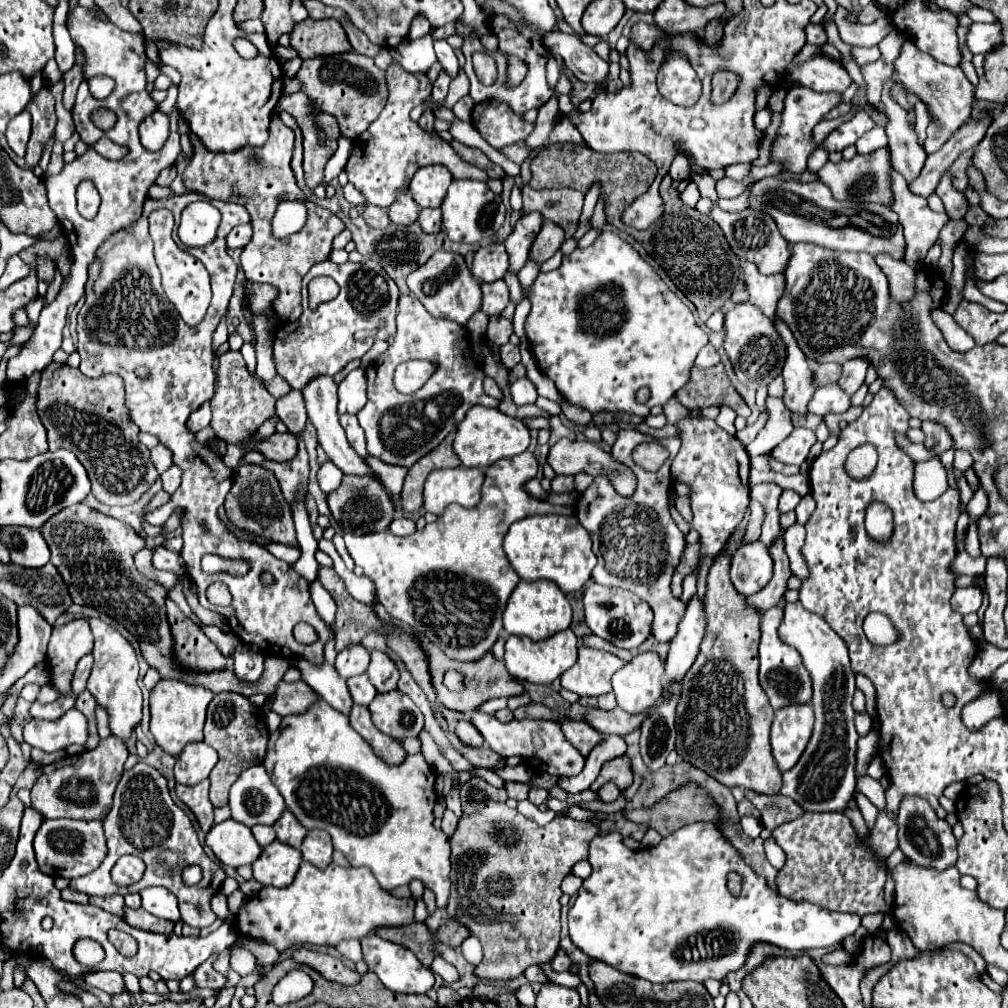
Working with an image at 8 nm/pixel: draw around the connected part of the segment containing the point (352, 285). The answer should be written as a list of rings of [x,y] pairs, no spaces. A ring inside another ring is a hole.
[[[323,261],[313,265],[303,279],[303,315],[295,323],[283,323],[275,331],[273,359],[277,365],[277,373],[283,379],[287,379],[287,383],[293,389],[303,389],[303,385],[307,385],[313,377],[319,375],[333,377],[349,361],[363,357],[373,347],[375,339],[385,341],[389,335],[395,333],[397,299],[399,299],[397,285],[375,261],[343,265]],[[319,275],[333,277],[341,291],[335,299],[319,305],[317,309],[309,309],[307,285],[311,279]],[[381,321],[385,321],[383,327],[379,327]]]

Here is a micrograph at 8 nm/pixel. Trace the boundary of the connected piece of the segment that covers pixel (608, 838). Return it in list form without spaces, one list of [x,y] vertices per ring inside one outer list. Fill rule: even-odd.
[[[691,823],[691,825],[685,825],[683,829],[677,829],[673,835],[665,837],[659,845],[655,847],[643,847],[639,851],[631,851],[623,845],[621,841],[621,835],[619,833],[607,833],[605,837],[603,835],[597,835],[593,841],[591,841],[591,849],[589,849],[589,863],[593,867],[593,873],[589,879],[583,881],[581,885],[581,893],[577,895],[575,899],[575,905],[571,907],[569,911],[569,937],[573,941],[575,947],[579,947],[583,953],[587,953],[591,959],[597,959],[597,961],[603,961],[615,969],[619,969],[621,973],[629,973],[629,975],[635,975],[635,977],[641,977],[641,979],[647,979],[651,983],[671,983],[671,981],[705,981],[705,979],[723,979],[727,973],[731,971],[739,971],[753,945],[755,943],[771,943],[775,947],[781,947],[781,949],[789,949],[789,951],[805,951],[805,949],[815,949],[815,947],[829,947],[829,945],[837,945],[841,943],[845,937],[853,935],[857,931],[857,927],[861,925],[861,917],[857,915],[851,915],[851,913],[839,913],[839,911],[827,911],[819,905],[813,905],[813,903],[807,903],[807,901],[791,901],[787,897],[783,897],[781,893],[777,893],[777,889],[769,887],[767,885],[767,879],[763,875],[757,875],[741,857],[741,853],[731,845],[731,841],[713,825],[713,823]],[[731,871],[737,872],[743,877],[741,895],[733,897],[727,889],[727,875]]]

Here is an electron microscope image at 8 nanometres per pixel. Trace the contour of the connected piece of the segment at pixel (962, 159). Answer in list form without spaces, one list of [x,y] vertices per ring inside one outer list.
[[[967,149],[967,153],[961,153],[957,157],[957,161],[947,169],[949,177],[953,177],[953,187],[957,191],[965,191],[967,189],[967,165],[969,165],[971,157],[973,157],[973,149],[971,151]]]

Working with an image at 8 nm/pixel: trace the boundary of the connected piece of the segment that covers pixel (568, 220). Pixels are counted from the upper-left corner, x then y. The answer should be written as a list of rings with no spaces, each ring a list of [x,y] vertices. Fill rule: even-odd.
[[[523,189],[523,213],[539,211],[543,219],[563,227],[565,237],[573,237],[583,207],[583,193],[575,189]]]

